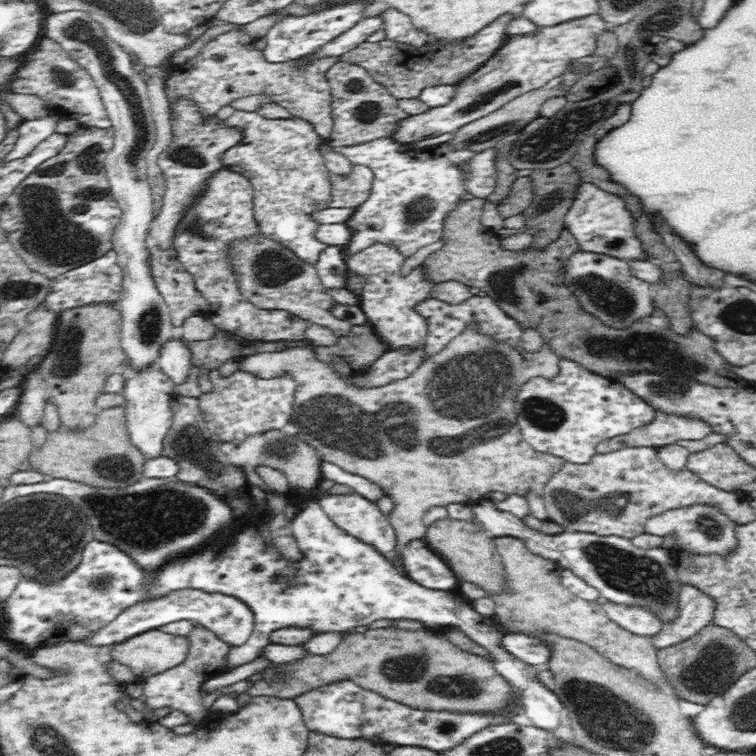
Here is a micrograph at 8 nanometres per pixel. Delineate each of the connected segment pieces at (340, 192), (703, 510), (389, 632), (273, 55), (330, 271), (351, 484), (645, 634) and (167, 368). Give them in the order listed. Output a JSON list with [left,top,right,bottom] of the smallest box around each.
[[326,166,374,208],[644,504,738,556],[248,626,524,716],[262,2,364,64],[314,246,348,288],[322,462,386,502],[602,602,664,638],[156,336,194,384]]

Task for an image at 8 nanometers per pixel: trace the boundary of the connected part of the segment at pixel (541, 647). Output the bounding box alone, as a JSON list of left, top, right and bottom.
[502,634,552,664]

